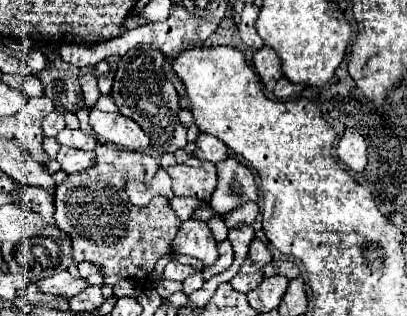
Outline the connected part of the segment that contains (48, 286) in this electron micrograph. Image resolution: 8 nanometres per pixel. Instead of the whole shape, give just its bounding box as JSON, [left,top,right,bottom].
[36,270,90,298]

